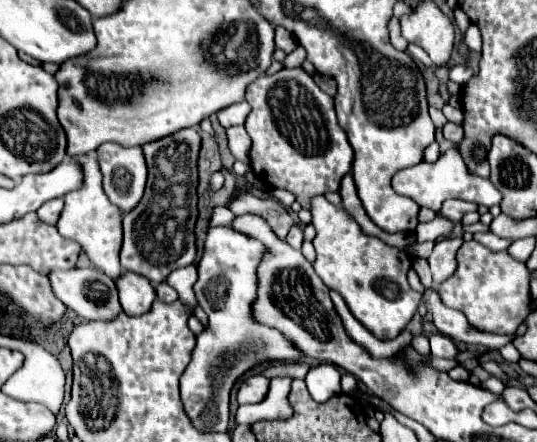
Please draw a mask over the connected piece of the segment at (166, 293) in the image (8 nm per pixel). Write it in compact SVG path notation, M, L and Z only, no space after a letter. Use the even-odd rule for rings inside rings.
M162 282L162 284L156 286L156 294L158 294L158 298L160 298L162 302L166 302L166 304L178 300L178 292L176 292L172 286L168 286L166 282Z

